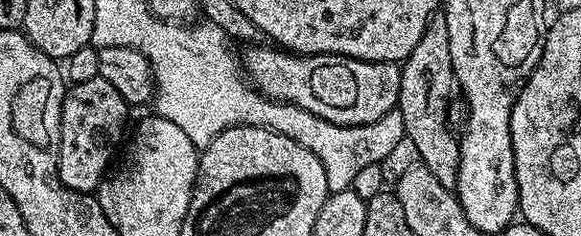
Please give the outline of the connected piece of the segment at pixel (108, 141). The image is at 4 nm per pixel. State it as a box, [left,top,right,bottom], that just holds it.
[59,78,131,194]

